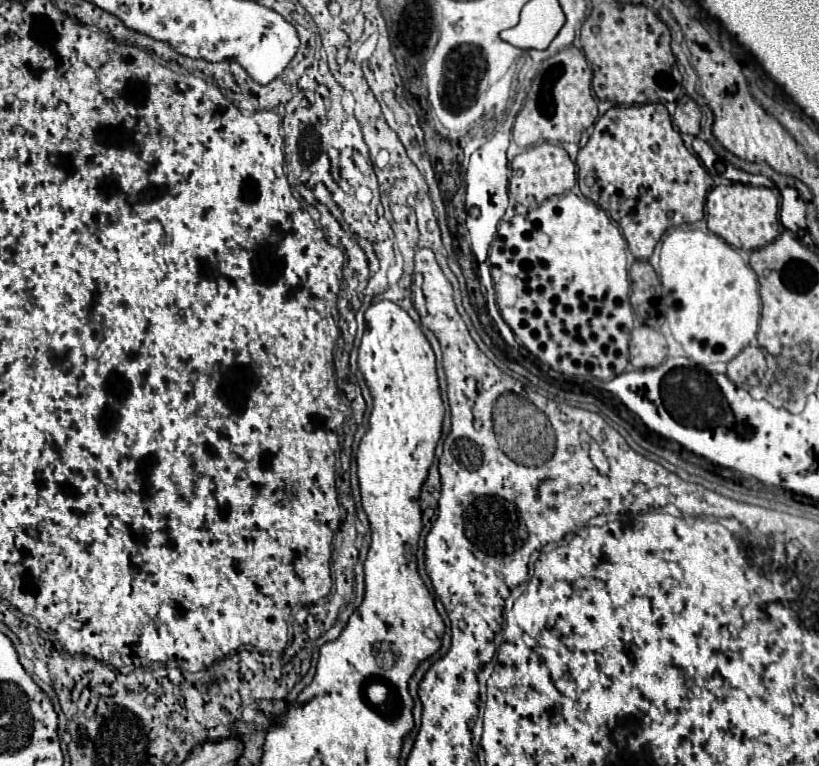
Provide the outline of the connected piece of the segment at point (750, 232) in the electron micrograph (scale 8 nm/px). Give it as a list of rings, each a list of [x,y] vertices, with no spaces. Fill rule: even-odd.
[[[741,182],[715,186],[707,194],[707,228],[735,248],[761,248],[779,234],[779,194],[771,188],[757,188]]]

